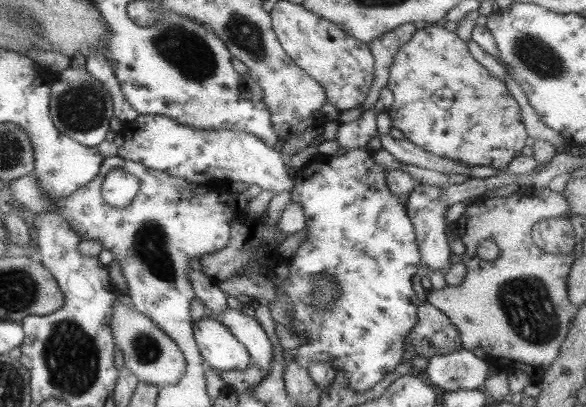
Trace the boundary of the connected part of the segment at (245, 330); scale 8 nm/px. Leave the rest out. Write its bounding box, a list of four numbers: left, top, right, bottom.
[211,307,271,372]

